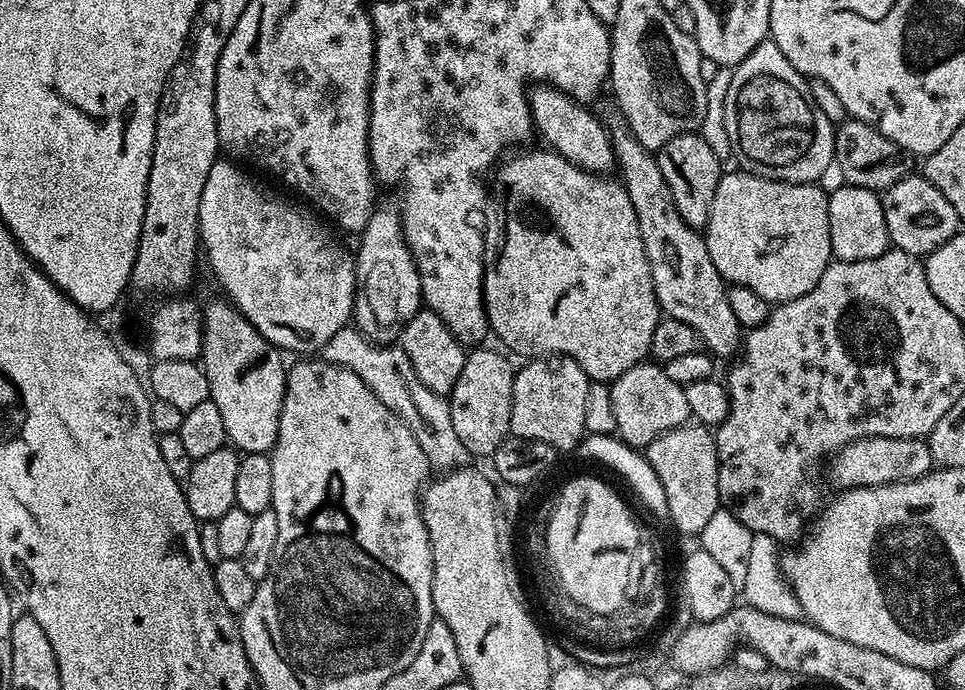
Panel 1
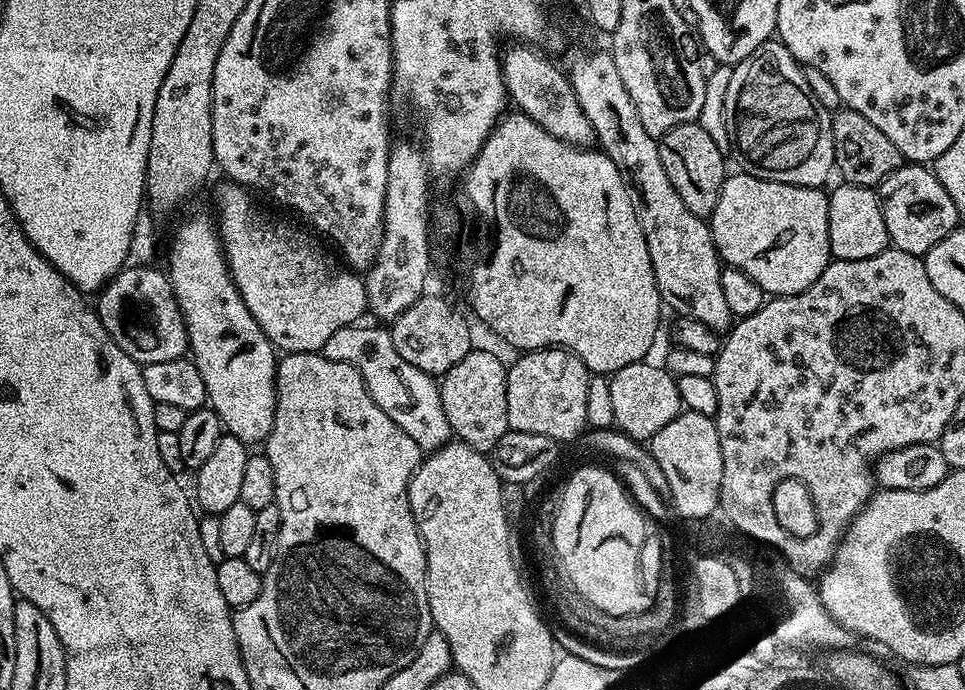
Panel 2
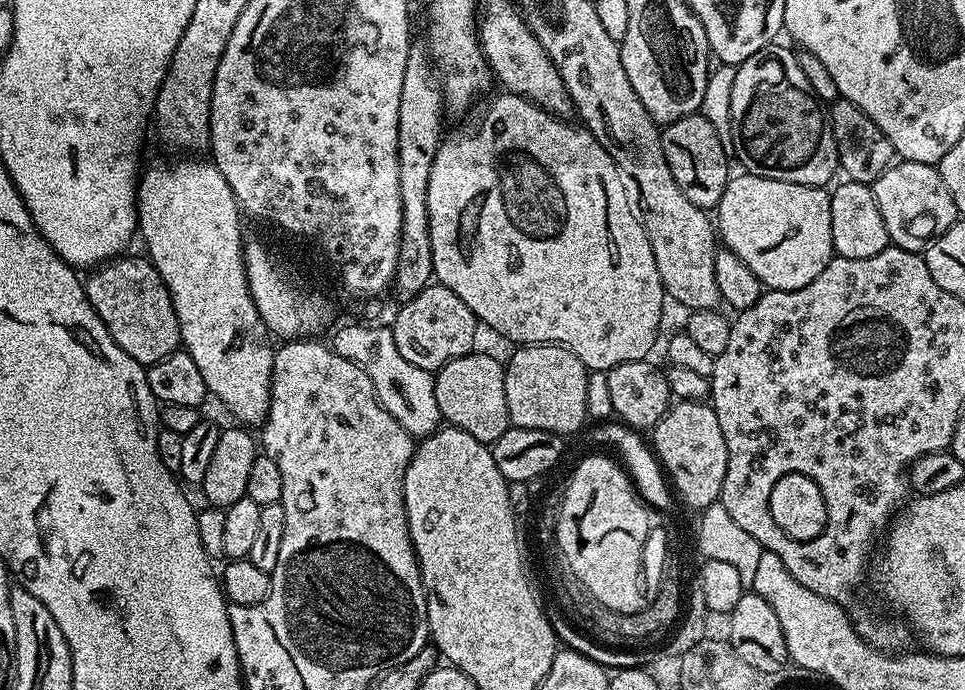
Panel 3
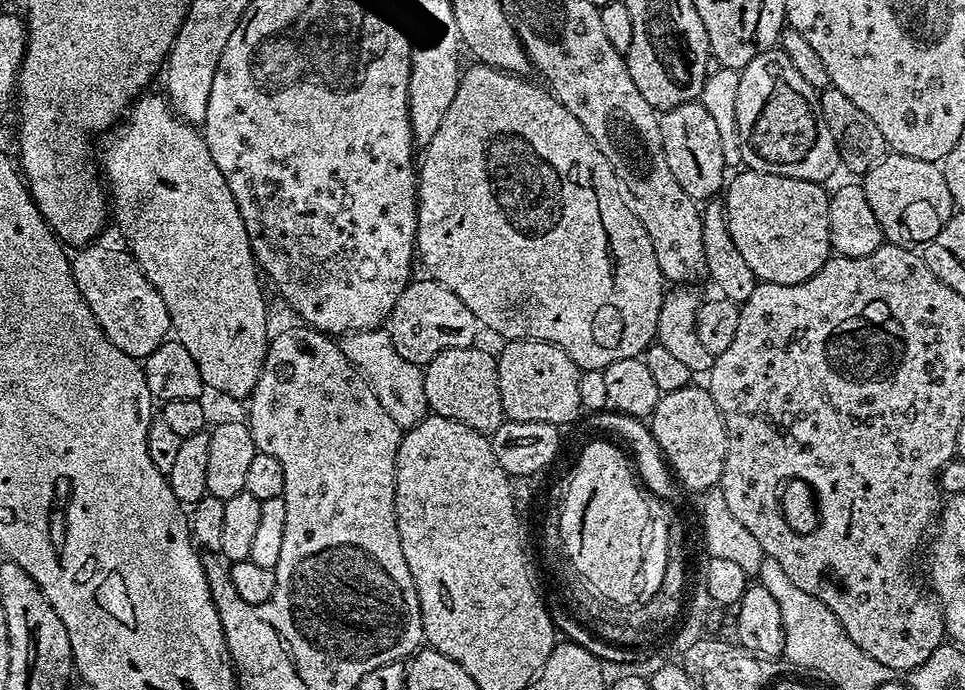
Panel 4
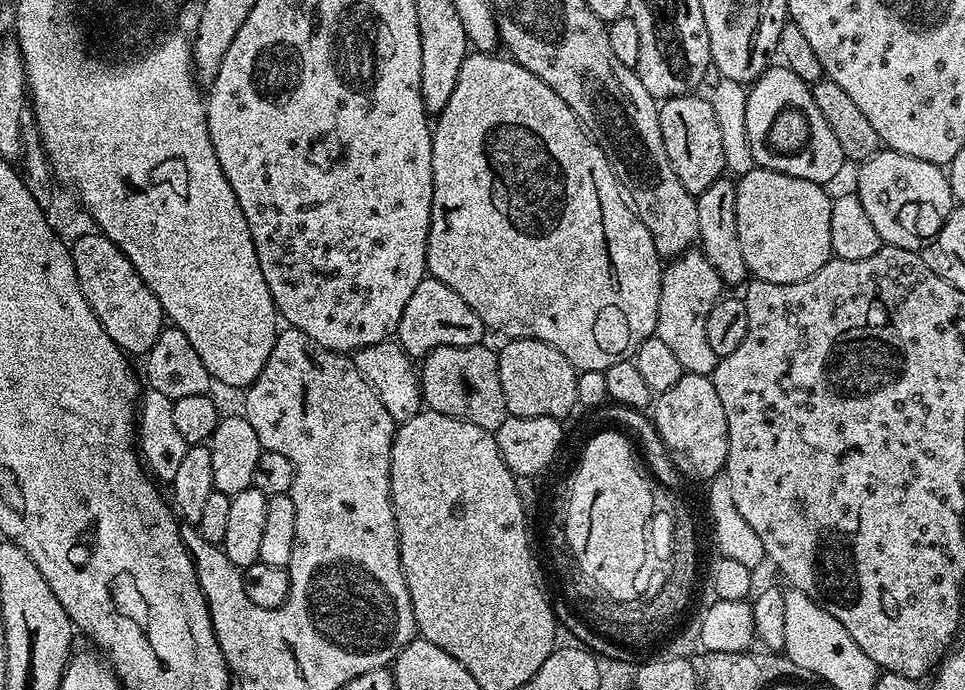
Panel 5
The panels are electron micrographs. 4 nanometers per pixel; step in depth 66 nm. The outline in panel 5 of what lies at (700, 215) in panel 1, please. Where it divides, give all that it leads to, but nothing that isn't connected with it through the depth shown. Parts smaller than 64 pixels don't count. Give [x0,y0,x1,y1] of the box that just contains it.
[659,94,725,194]

